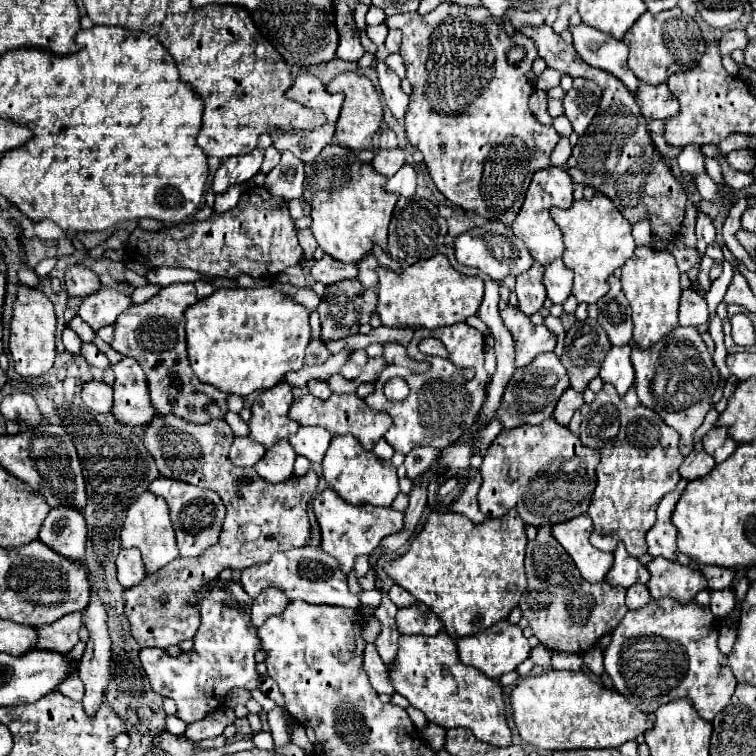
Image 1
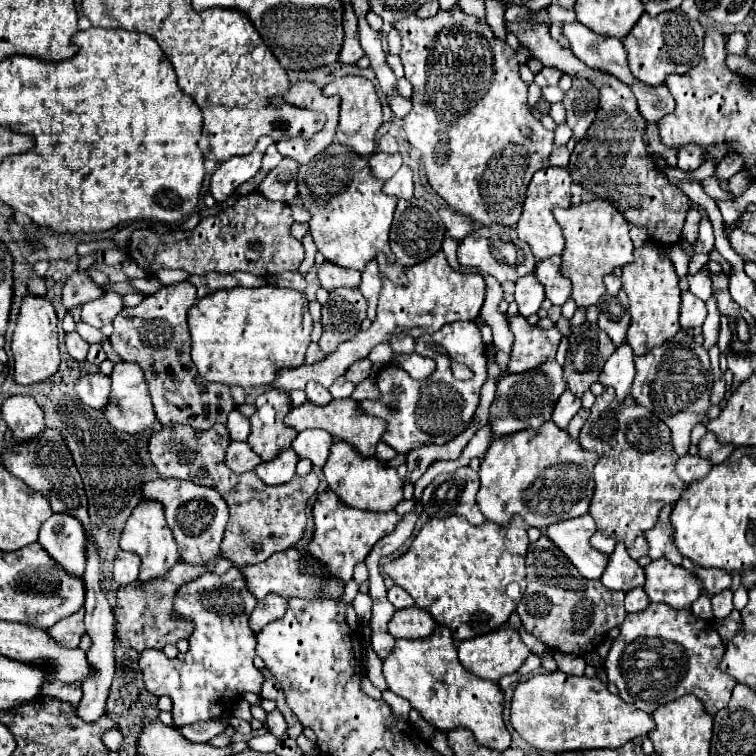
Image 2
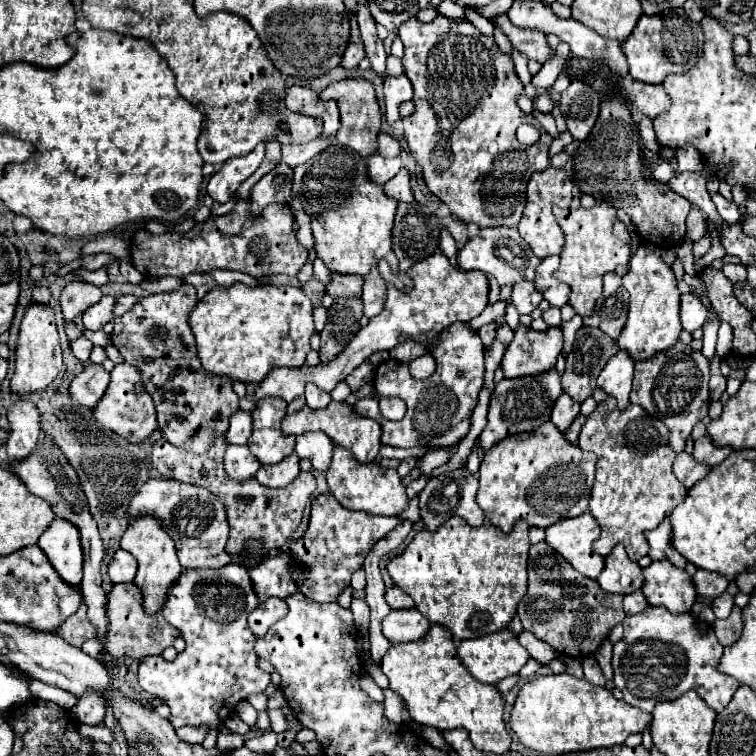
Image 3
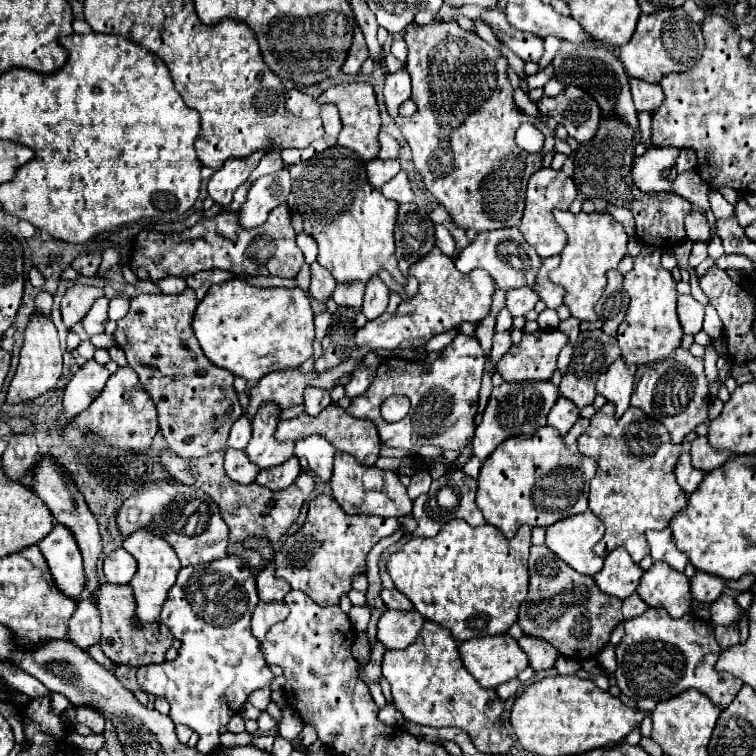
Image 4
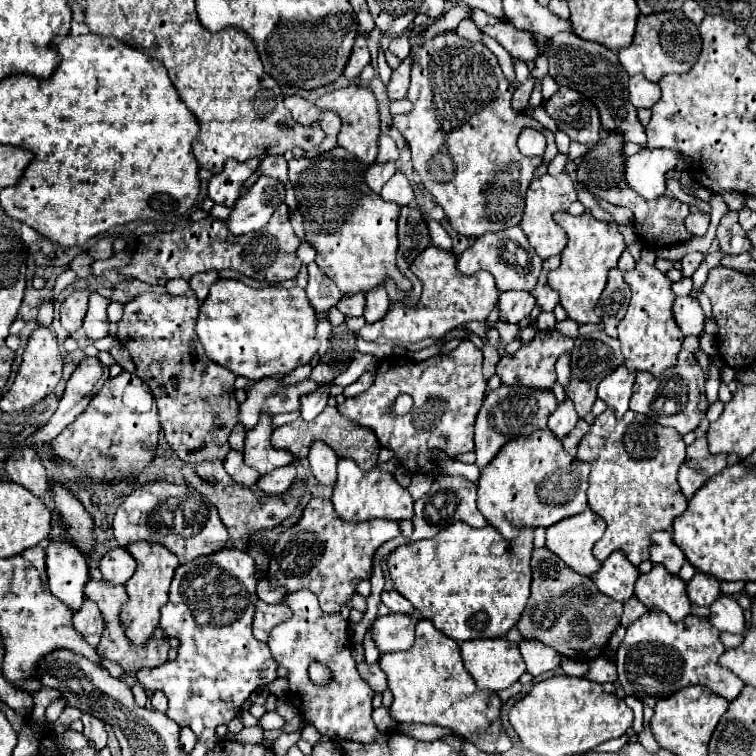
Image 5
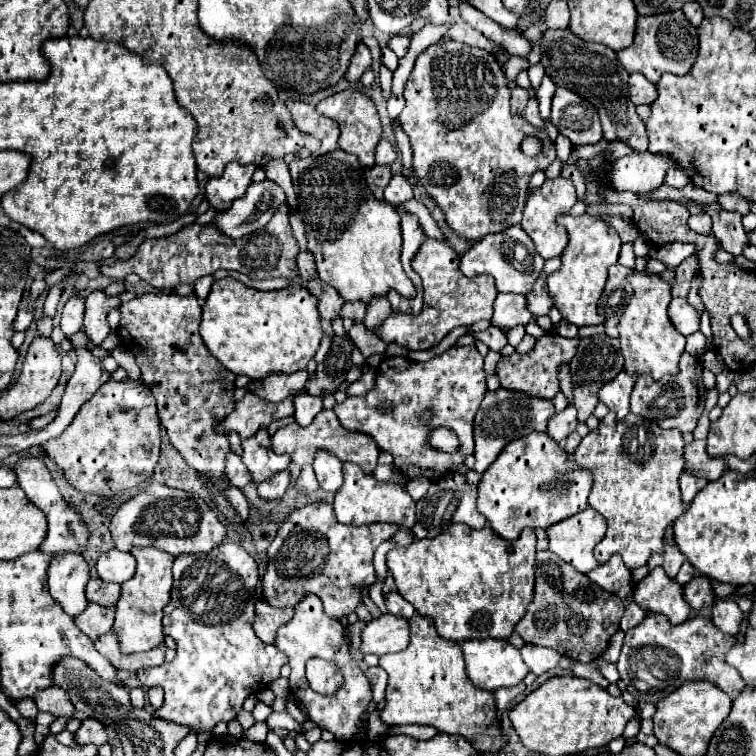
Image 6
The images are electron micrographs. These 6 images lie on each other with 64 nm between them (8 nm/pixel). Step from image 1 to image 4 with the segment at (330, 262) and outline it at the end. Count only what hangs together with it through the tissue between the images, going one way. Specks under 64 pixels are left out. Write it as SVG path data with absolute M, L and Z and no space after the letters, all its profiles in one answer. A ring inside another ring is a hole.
M348 282L348 284L336 284L332 298L338 306L348 306L354 312L360 312L362 308L362 296L364 296L364 282Z

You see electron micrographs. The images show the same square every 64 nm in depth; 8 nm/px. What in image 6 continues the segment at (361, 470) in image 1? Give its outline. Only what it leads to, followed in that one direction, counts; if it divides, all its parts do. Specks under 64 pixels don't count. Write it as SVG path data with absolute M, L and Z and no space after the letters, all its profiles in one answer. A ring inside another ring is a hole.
M342 464L344 472L344 484L334 496L334 512L338 522L348 524L348 526L362 526L362 524L372 524L372 522L390 522L398 526L412 528L416 522L416 512L414 512L414 500L406 492L404 486L396 482L380 482L376 480L374 474L360 472L356 464Z

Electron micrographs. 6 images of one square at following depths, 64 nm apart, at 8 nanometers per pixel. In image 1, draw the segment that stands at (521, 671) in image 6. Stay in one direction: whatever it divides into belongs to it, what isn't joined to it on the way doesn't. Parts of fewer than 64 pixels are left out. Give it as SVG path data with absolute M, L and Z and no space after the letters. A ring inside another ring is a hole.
M508 620L496 622L496 624L492 624L492 628L486 628L484 632L478 632L474 636L460 638L456 642L456 646L458 646L460 660L464 664L478 668L480 672L484 672L490 678L500 678L502 674L516 670L516 666L522 664L530 654L530 644L524 638L522 628L518 624L510 624Z

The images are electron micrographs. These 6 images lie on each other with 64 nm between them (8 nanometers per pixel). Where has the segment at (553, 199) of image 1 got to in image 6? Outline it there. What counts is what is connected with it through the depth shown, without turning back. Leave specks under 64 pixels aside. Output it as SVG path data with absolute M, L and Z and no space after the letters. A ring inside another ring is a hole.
M554 178L554 180L546 180L540 188L534 188L532 194L528 196L526 200L526 208L524 208L524 218L522 218L522 228L524 232L532 238L534 246L536 246L536 252L542 256L542 258L554 258L554 256L560 256L562 250L566 248L568 244L568 234L564 232L562 226L556 224L556 216L558 214L566 214L572 206L576 204L576 190L572 186L572 182L568 178Z

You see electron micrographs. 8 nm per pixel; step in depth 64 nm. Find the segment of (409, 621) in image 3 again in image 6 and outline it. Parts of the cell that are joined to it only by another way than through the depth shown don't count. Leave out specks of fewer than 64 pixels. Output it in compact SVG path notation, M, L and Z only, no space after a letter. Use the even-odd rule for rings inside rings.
M380 616L366 624L362 632L362 646L360 652L364 654L390 654L402 652L410 644L410 624L406 618L400 616Z

